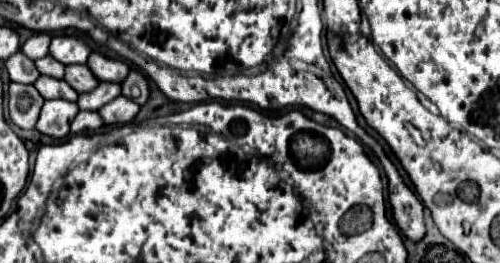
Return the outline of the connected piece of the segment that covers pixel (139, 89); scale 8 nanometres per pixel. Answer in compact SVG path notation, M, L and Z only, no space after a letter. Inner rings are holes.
M132 69L130 75L122 83L122 95L136 101L138 105L144 105L146 99L148 99L148 81L146 81L146 77L140 71Z

